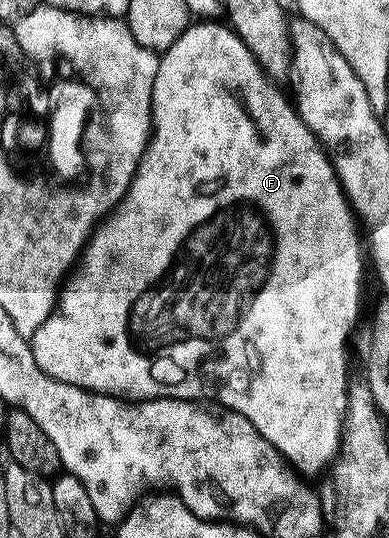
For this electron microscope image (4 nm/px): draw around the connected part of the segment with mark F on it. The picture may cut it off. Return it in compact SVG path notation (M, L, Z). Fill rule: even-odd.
M191 23L187 30L178 37L167 49L162 50L157 67L157 79L153 79L153 99L151 100L151 138L145 147L137 171L133 175L131 185L128 186L124 196L113 209L113 215L107 215L98 222L97 228L92 232L81 256L74 266L71 278L68 276L62 282L57 293L57 308L46 317L37 327L37 331L30 337L31 350L35 356L37 367L45 371L50 377L58 377L60 381L87 389L91 393L105 393L109 397L126 399L132 403L147 401L156 397L178 397L180 395L194 395L199 399L211 399L216 397L218 404L225 409L232 409L249 419L257 431L261 431L273 443L280 453L283 454L296 468L302 472L319 473L323 468L326 470L329 463L334 462L338 452L339 434L341 432L341 416L346 409L346 386L345 369L347 367L347 335L351 331L355 314L359 311L359 281L363 277L363 261L365 265L365 253L359 250L361 245L361 233L355 230L357 226L353 210L347 200L347 194L343 192L343 186L339 183L339 177L335 168L331 165L331 159L327 156L327 150L319 144L319 138L313 130L299 117L299 110L294 104L283 105L287 97L278 89L276 82L268 77L265 70L257 63L255 56L245 47L245 43L235 34L235 30L226 24L219 23Z

